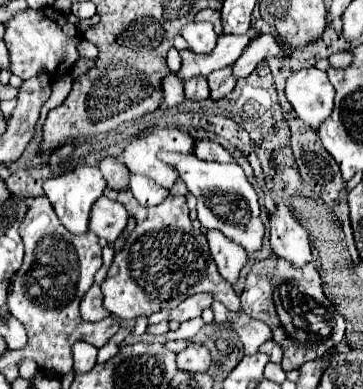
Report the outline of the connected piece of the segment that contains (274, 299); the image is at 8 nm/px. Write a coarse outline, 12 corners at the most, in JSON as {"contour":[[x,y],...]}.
{"contour":[[255,261],[241,311],[285,373],[339,345],[345,319],[313,263]]}

